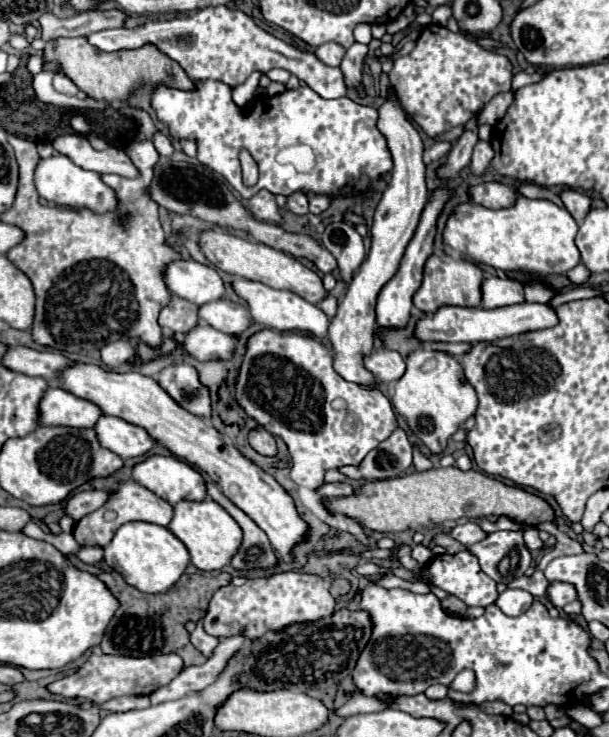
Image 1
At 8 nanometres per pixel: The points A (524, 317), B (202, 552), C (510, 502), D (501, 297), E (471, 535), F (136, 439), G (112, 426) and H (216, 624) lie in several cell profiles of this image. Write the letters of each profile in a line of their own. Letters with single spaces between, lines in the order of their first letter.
A
B
C
D
E
F G
H

